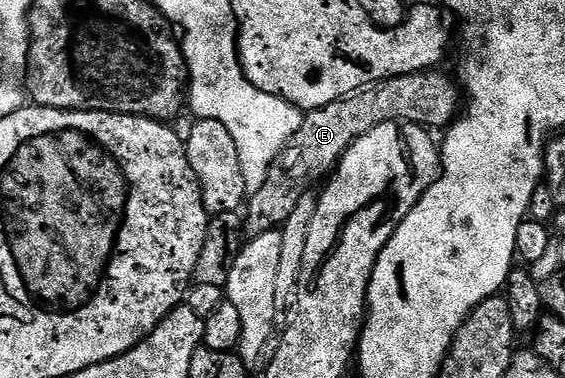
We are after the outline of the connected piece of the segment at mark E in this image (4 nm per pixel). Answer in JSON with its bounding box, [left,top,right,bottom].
[245,69,461,236]

